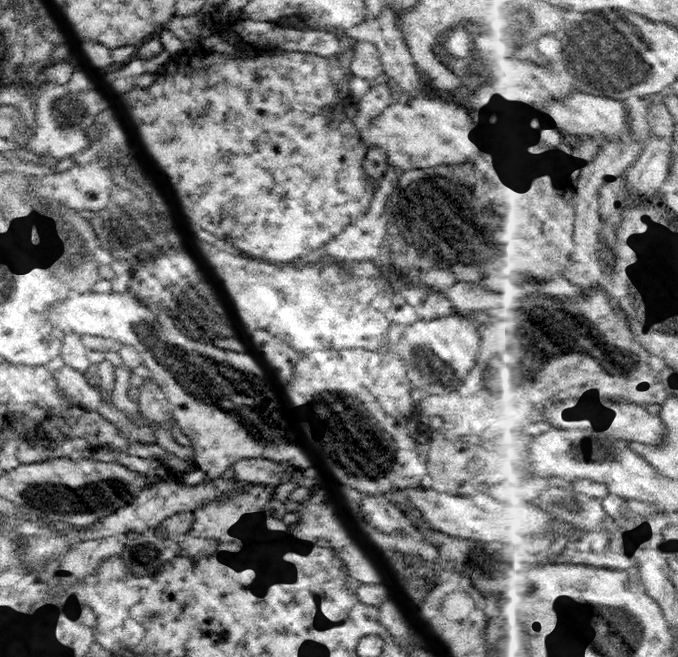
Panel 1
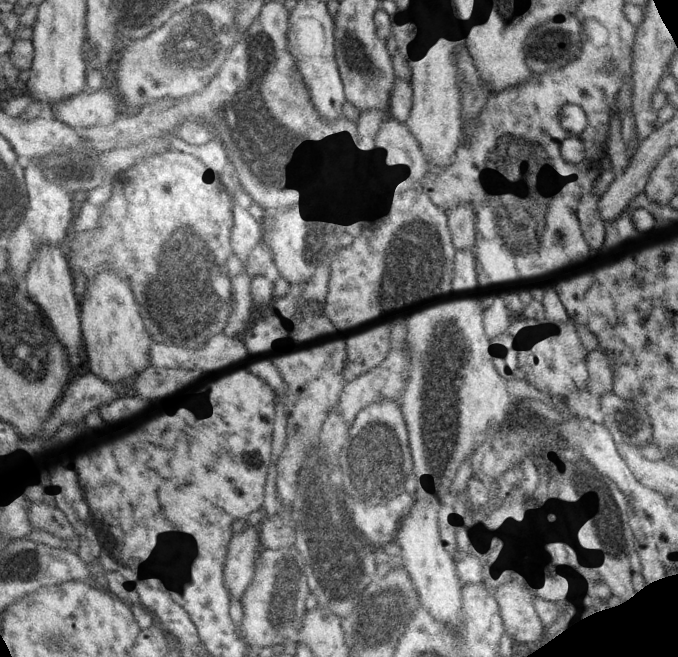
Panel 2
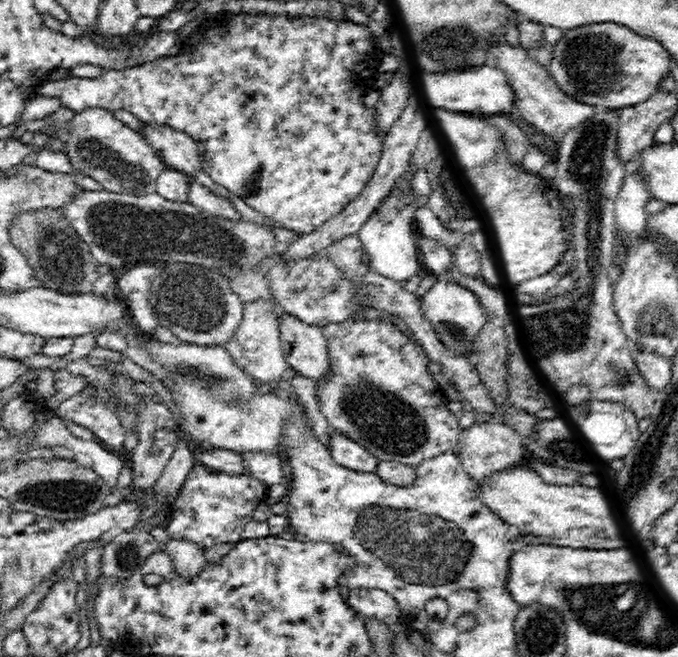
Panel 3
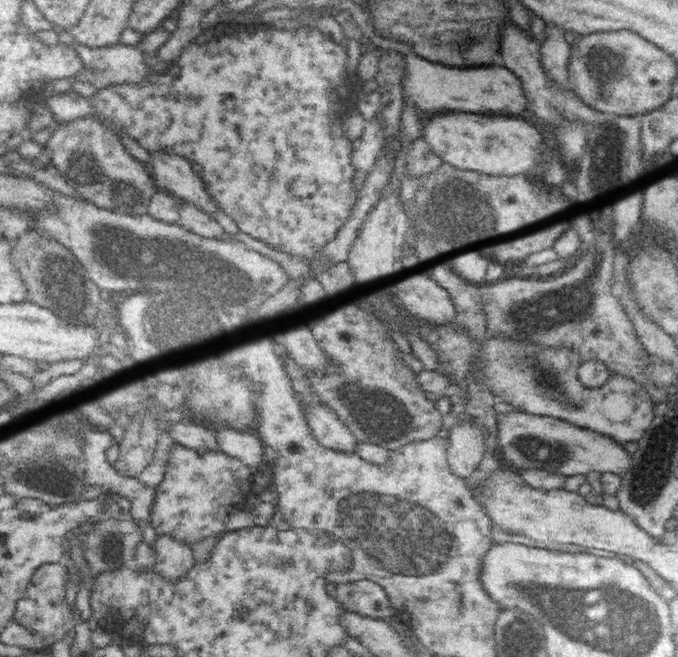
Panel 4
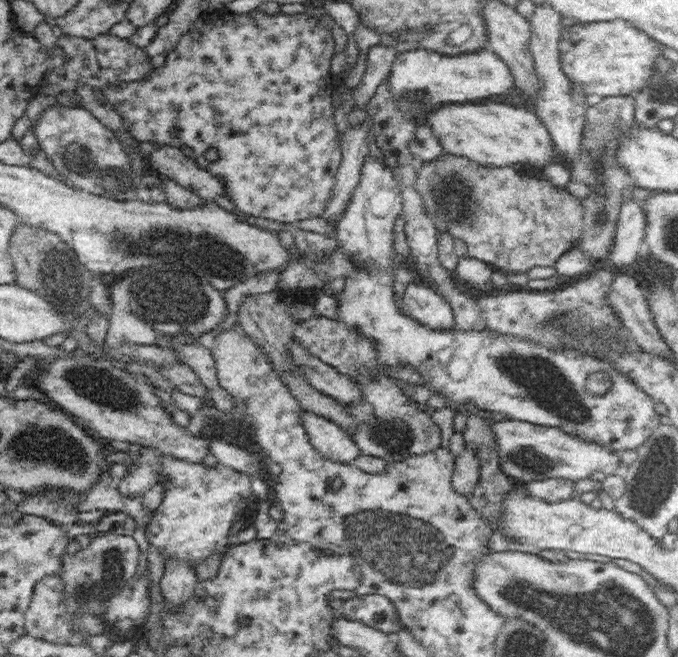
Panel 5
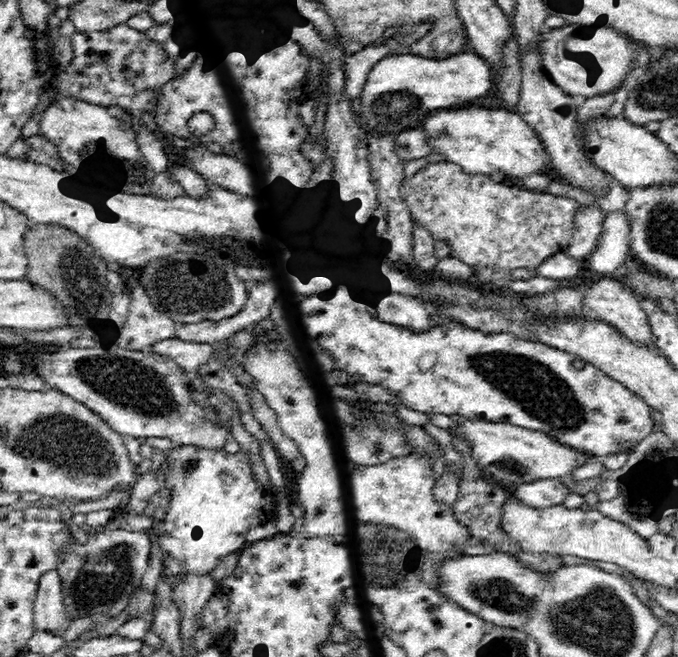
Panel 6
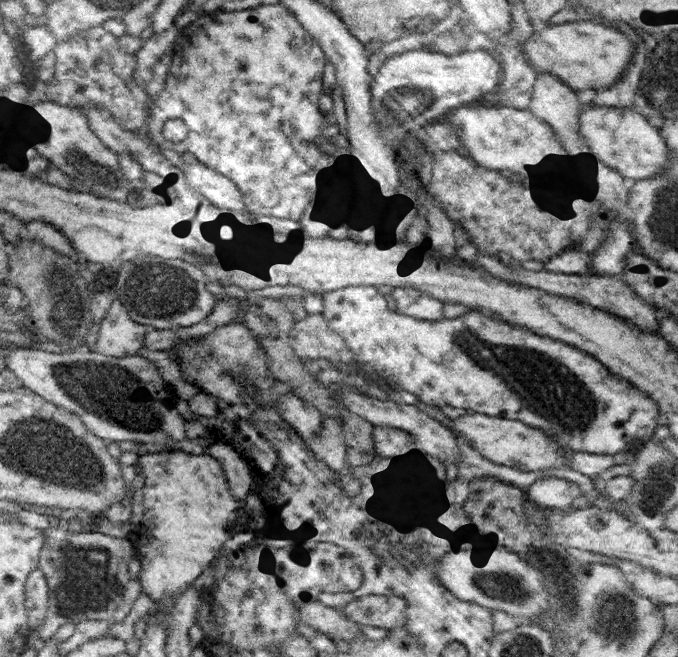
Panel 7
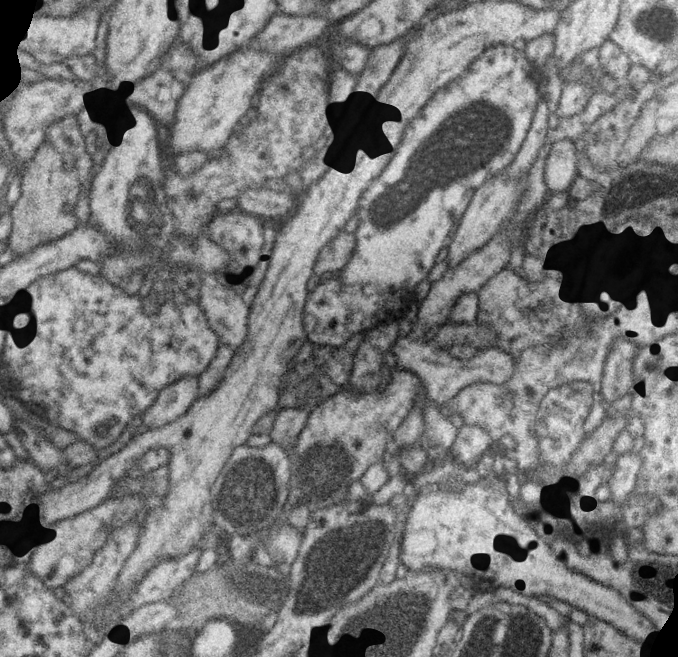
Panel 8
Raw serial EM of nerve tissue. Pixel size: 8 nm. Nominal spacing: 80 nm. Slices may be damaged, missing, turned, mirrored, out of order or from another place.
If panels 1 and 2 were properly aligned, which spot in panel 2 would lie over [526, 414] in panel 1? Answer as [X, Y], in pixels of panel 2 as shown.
[339, 115]

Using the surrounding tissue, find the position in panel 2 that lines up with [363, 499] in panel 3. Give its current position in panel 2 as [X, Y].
[498, 261]

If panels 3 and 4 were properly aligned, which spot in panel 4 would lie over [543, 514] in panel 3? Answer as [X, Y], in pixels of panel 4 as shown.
[522, 514]

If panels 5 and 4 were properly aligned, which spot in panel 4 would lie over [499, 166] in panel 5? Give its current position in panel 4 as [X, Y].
[505, 180]

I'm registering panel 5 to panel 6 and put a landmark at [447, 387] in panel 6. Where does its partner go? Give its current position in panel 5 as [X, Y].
[463, 382]

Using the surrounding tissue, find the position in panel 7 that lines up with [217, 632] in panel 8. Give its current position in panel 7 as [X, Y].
[13, 299]

